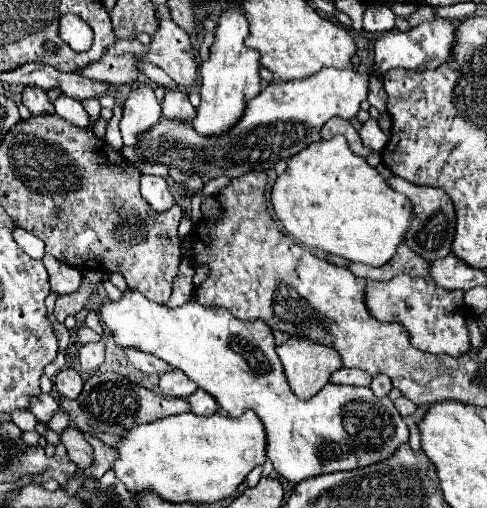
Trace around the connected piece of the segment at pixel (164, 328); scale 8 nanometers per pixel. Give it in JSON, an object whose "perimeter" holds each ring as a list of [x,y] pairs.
{"perimeter":[[[125,289],[119,301],[105,299],[99,307],[99,319],[105,331],[113,335],[115,343],[121,349],[141,349],[167,361],[175,369],[183,371],[201,389],[211,393],[231,417],[241,417],[241,413],[249,409],[255,411],[267,433],[265,455],[285,481],[299,483],[303,479],[317,477],[323,473],[367,467],[389,459],[403,443],[409,441],[409,429],[401,419],[399,411],[387,397],[375,397],[369,387],[327,383],[311,401],[299,401],[287,389],[287,379],[275,353],[273,331],[263,321],[239,321],[227,309],[205,307],[197,301],[189,301],[181,307],[167,307],[145,299],[133,289]]]}

